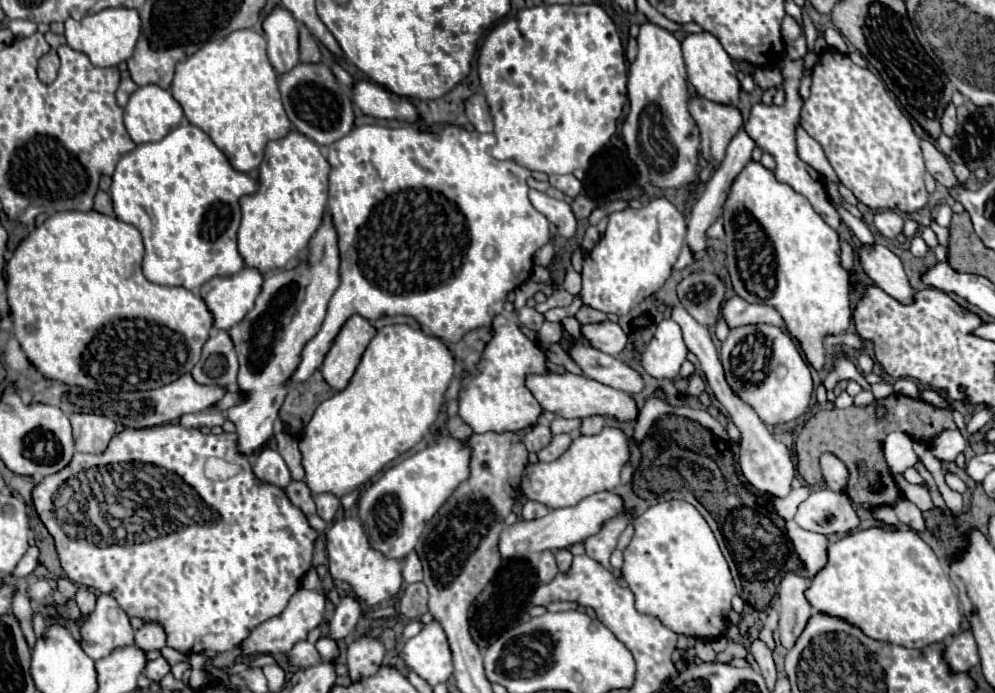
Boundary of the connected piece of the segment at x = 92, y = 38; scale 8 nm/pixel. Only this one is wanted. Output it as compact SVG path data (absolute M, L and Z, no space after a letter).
M103 9L95 15L83 17L81 21L65 21L65 39L67 45L75 51L81 51L89 57L95 67L115 67L121 61L127 61L133 55L135 43L139 39L141 19L135 9Z

